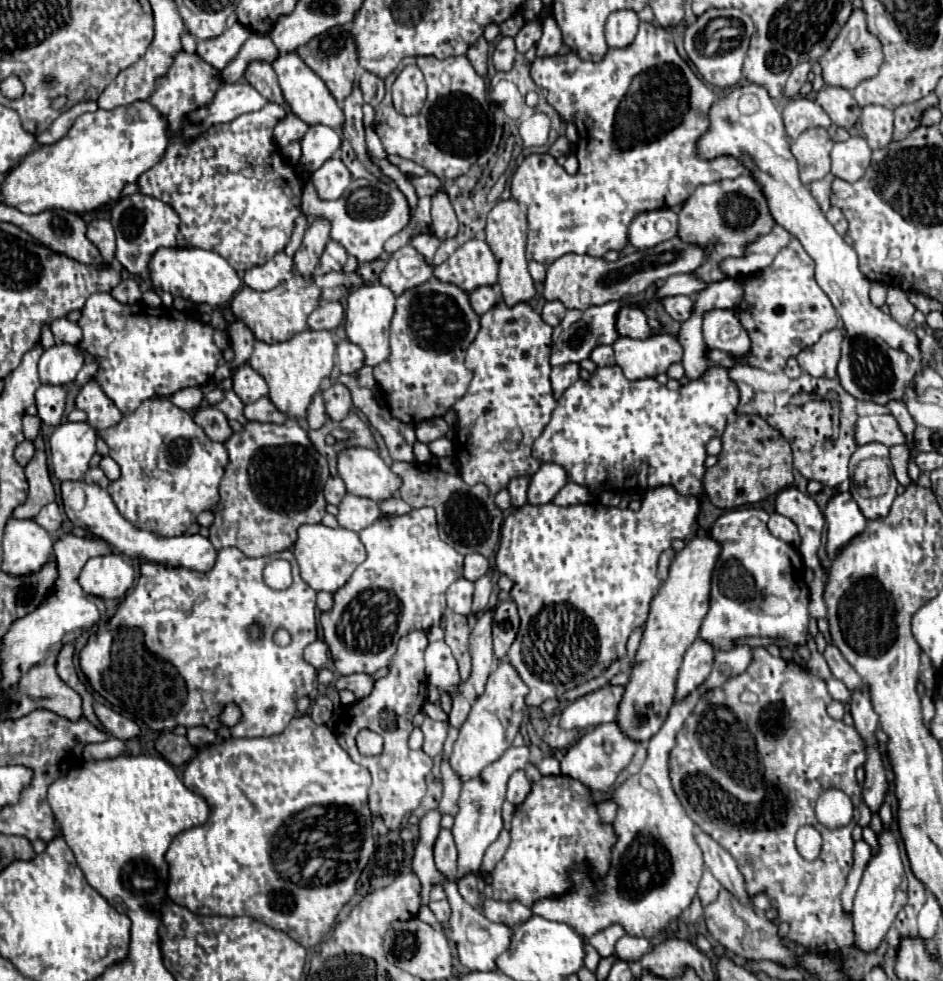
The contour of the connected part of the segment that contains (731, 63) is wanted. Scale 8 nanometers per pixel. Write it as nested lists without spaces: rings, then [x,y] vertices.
[[[710,9],[702,17],[698,17],[698,21],[692,23],[686,29],[686,33],[684,33],[684,49],[686,49],[686,55],[696,65],[698,73],[710,85],[716,85],[720,89],[726,89],[726,87],[736,85],[742,79],[742,63],[744,63],[744,57],[746,57],[746,49],[748,47],[746,45],[740,45],[740,47],[730,49],[730,51],[722,51],[720,49],[720,51],[716,51],[710,57],[702,55],[696,49],[696,45],[694,45],[694,37],[708,25],[708,21],[712,21],[716,17],[734,17],[734,19],[740,19],[742,25],[744,25],[744,29],[746,29],[746,25],[750,25],[750,27],[754,27],[754,25],[738,9]]]

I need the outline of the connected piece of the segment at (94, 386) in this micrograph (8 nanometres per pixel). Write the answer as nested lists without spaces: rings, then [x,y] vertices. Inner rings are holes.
[[[88,381],[80,393],[76,395],[76,409],[86,411],[88,425],[94,425],[94,429],[100,433],[102,429],[108,429],[116,425],[122,419],[122,413],[118,407],[104,395],[100,385],[96,381]]]

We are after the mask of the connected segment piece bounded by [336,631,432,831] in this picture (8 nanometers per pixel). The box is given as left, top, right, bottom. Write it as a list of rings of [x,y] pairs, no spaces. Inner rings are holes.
[[[412,631],[406,637],[398,641],[398,651],[390,663],[390,673],[384,679],[378,679],[374,683],[374,689],[368,697],[352,703],[344,709],[344,721],[336,725],[338,743],[346,753],[352,757],[354,763],[366,767],[372,775],[372,791],[370,791],[370,811],[374,815],[382,815],[386,827],[390,831],[400,829],[402,819],[412,813],[422,797],[426,795],[426,773],[432,769],[432,759],[422,751],[412,751],[408,747],[408,735],[412,733],[412,717],[424,707],[426,693],[428,693],[428,681],[424,673],[424,651],[426,651],[428,639],[424,631]],[[360,729],[372,729],[378,735],[384,737],[384,751],[376,757],[360,755],[356,749],[356,733]]]

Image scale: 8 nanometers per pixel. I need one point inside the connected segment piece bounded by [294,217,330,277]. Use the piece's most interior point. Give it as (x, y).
(317, 235)

